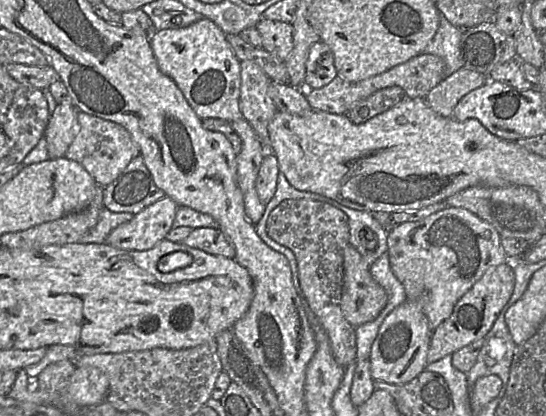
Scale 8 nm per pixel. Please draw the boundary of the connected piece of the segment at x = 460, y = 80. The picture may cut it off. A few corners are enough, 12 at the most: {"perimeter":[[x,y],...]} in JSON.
{"perimeter":[[462,67],[425,97],[443,117],[469,92],[490,79]]}

